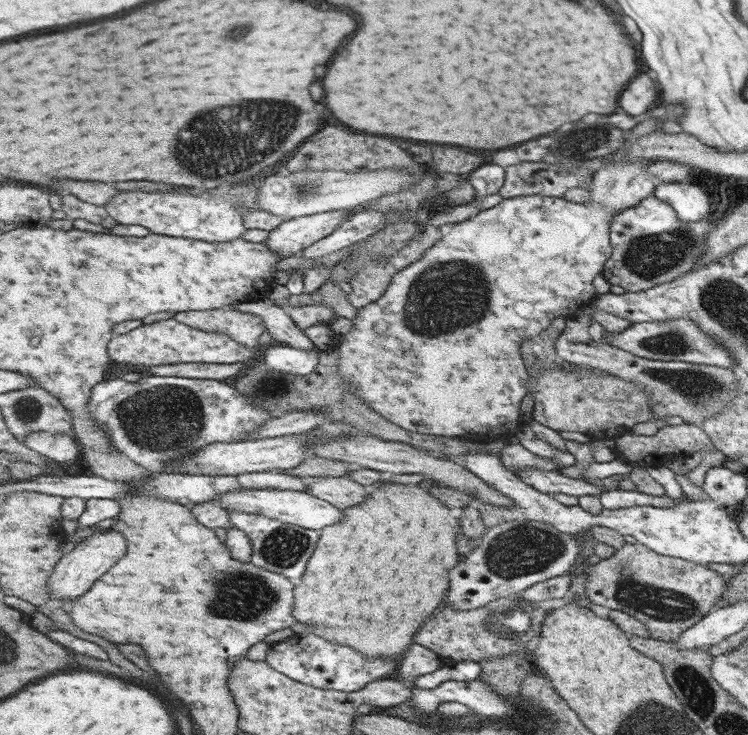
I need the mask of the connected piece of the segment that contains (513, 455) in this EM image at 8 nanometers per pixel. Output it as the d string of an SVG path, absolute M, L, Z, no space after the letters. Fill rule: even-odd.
M519 443L505 444L501 449L499 458L501 464L513 474L521 469L559 470L559 465L555 461L551 461L543 455L535 456Z

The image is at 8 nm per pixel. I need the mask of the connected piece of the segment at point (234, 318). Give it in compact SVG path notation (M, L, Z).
M228 308L181 312L176 313L175 318L197 330L228 334L243 346L254 349L258 349L259 338L266 331L266 324L260 316Z

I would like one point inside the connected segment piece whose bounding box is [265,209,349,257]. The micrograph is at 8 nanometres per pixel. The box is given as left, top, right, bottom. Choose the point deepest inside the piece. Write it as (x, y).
(291, 237)

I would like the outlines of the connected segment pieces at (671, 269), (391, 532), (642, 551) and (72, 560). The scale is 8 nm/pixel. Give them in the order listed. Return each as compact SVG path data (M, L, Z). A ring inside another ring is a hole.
M649 196L635 206L621 209L610 218L612 254L601 276L627 292L639 292L675 280L692 269L704 254L708 234L714 229L707 216L695 222L678 219L674 208Z
M398 483L373 484L368 488L368 498L360 505L351 506L343 510L343 520L336 525L327 526L321 529L319 540L316 542L316 548L313 549L313 557L309 560L304 578L296 585L296 610L294 615L303 626L309 626L311 633L317 637L324 638L332 643L339 643L343 646L351 647L369 658L383 659L393 657L395 654L401 654L405 646L411 645L413 634L417 632L417 627L422 624L423 618L431 614L433 608L443 600L443 594L447 588L447 574L451 574L451 568L457 564L457 548L455 548L455 536L459 530L457 518L449 514L450 507L443 506L439 499L435 498L431 491L426 488L420 488L418 485L404 485Z
M639 543L618 548L612 556L585 568L584 596L599 606L632 615L647 627L647 638L674 642L719 602L728 580L708 567L664 556Z
M111 529L103 530L78 543L78 546L69 554L65 554L55 566L55 571L50 577L50 590L48 590L52 599L67 601L87 594L99 578L105 576L129 554L129 545L125 535Z

